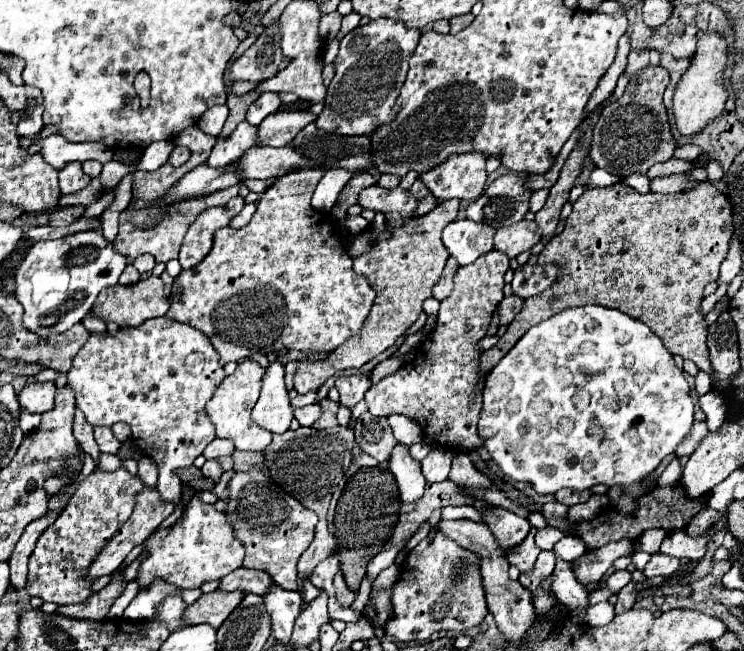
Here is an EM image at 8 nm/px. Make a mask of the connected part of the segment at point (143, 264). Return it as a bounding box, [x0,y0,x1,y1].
[134,254,154,274]

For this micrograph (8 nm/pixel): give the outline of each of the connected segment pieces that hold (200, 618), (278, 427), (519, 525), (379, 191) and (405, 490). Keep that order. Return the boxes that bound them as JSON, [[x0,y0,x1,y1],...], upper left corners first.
[[184,590,244,628],[252,360,294,434],[478,506,530,554],[358,184,416,226],[390,444,424,504]]

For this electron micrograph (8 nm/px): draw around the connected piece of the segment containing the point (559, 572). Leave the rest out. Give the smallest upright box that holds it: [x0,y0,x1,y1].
[552,562,588,610]

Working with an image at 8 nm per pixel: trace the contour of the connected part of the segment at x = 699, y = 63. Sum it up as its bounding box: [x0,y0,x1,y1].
[674,34,728,136]

